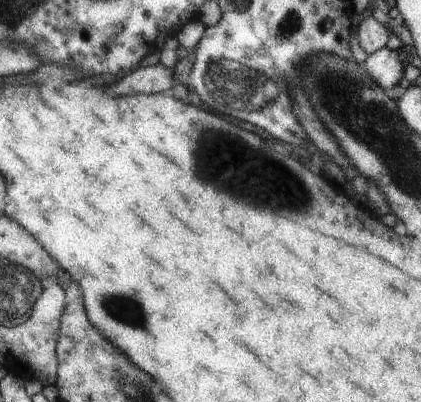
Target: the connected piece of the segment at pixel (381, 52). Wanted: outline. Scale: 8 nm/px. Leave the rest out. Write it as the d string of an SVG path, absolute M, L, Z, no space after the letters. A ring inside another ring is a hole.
M383 46L375 53L369 54L362 66L381 87L389 92L397 83L400 83L404 76L399 49L390 49Z

